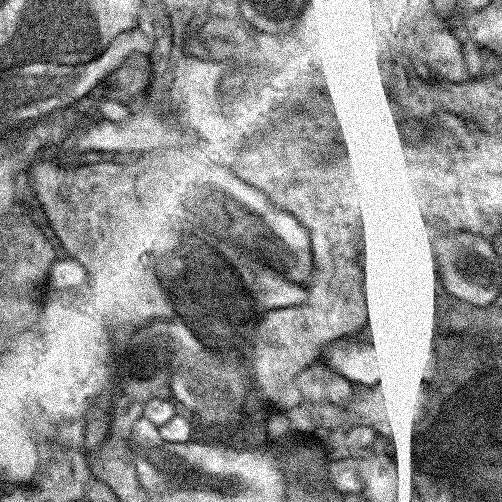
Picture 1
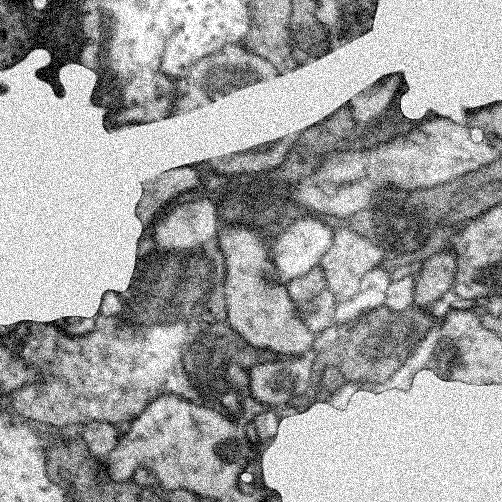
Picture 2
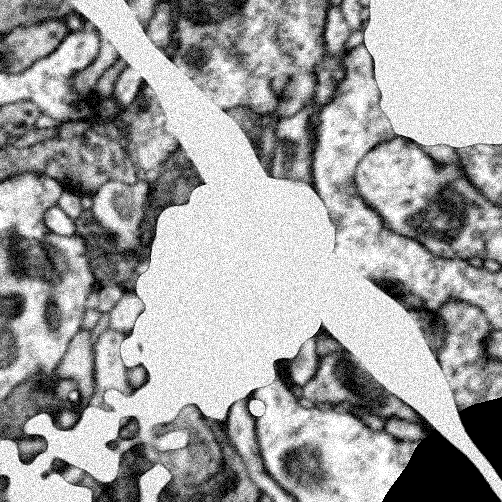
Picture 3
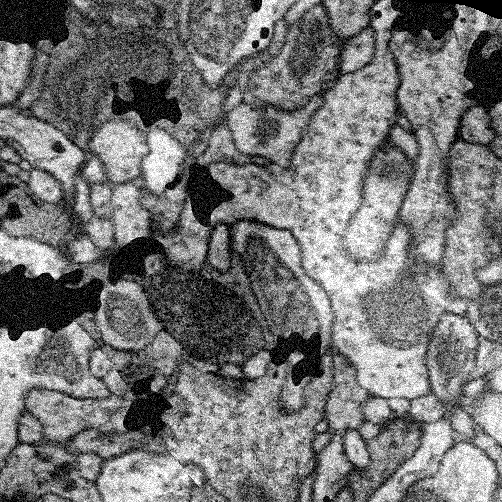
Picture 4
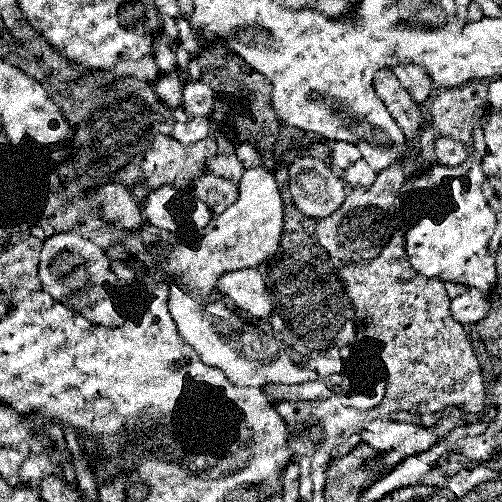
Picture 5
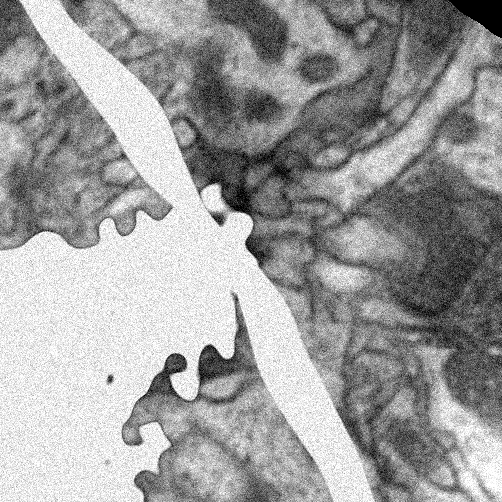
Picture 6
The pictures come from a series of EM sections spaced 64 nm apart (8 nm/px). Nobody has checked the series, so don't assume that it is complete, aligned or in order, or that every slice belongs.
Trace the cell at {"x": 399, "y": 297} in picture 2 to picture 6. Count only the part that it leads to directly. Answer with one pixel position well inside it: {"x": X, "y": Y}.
{"x": 332, "y": 155}

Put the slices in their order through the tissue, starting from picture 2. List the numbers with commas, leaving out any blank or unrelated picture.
2, 5, 1, 4, 6, 3

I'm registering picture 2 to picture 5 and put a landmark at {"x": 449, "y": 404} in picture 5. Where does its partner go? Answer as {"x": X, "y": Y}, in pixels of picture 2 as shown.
{"x": 20, "y": 376}

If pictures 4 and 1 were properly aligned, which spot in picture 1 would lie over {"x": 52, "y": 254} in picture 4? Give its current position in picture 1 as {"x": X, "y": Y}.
{"x": 274, "y": 460}

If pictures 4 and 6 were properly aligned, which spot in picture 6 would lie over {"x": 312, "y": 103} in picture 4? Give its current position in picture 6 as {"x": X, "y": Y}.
{"x": 371, "y": 444}

